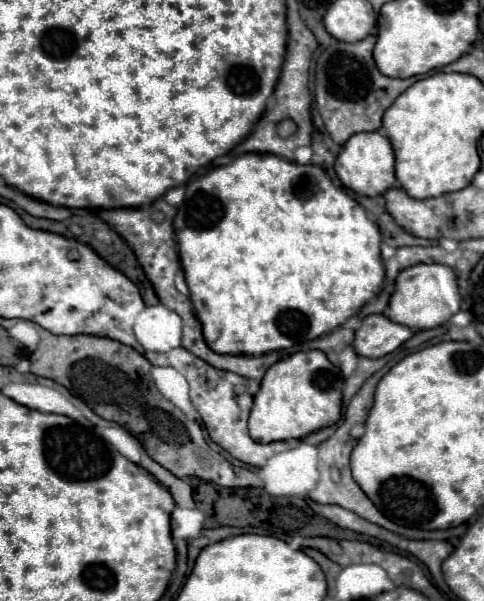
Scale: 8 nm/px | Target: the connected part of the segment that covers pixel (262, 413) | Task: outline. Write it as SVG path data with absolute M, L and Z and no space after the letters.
M298 351L290 355L288 359L282 359L274 363L262 383L260 391L254 395L254 405L248 419L248 431L250 437L258 443L272 443L272 441L284 441L284 439L302 439L322 427L328 427L338 421L342 407L342 375L336 365L328 361L328 357L322 351Z

